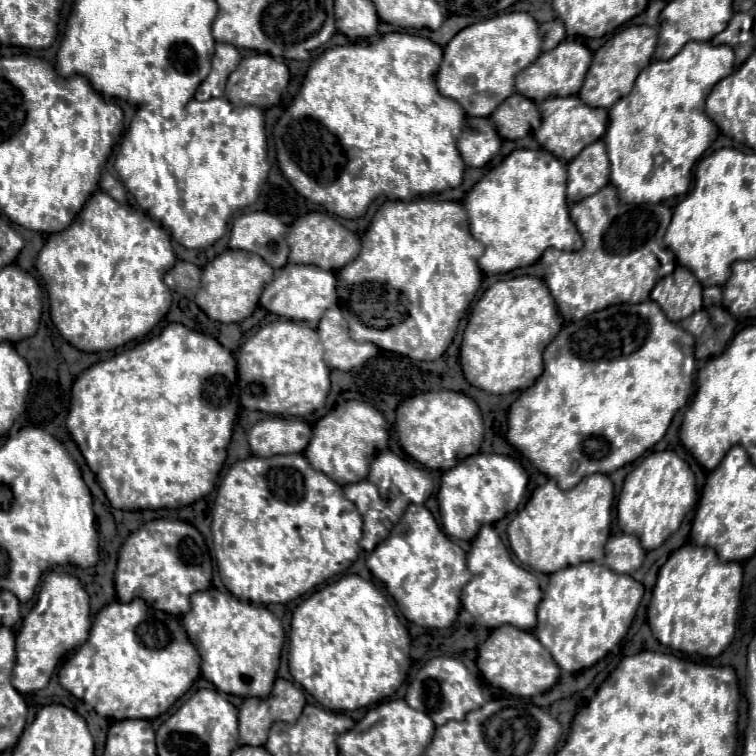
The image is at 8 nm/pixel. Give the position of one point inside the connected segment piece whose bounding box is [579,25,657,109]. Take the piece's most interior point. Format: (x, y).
(615, 66)

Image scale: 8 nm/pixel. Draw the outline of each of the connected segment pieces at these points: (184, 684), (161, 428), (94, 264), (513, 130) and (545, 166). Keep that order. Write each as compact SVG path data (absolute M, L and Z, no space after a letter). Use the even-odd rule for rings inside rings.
M143 599L131 603L113 601L94 617L85 645L77 648L59 669L61 685L75 697L89 703L97 715L107 719L155 719L165 713L201 675L201 657L189 641L177 617L149 607Z
M169 323L157 337L141 341L133 349L125 349L107 361L99 361L77 377L77 381L73 383L71 411L69 411L65 423L67 423L67 429L71 431L75 443L79 445L83 457L87 459L89 469L95 473L97 483L101 485L101 489L105 491L105 495L113 507L127 509L127 511L135 511L135 509L177 509L177 507L185 507L185 505L199 501L201 497L205 497L213 489L217 475L219 475L219 471L225 463L225 457L227 457L227 445L231 441L233 423L235 423L237 409L239 409L239 389L237 389L235 373L237 373L236 360L233 359L231 351L227 351L217 339L187 329L181 323Z
M101 189L93 193L65 231L53 233L45 241L35 263L49 291L49 305L53 305L51 319L55 327L73 347L85 353L109 351L147 335L171 307L171 291L163 277L173 265L175 253L169 233L143 211L117 203Z
M519 93L505 99L491 115L491 121L503 139L521 139L541 123L537 105Z
M515 149L511 155L507 155L507 157L503 159L501 165L497 165L495 169L491 169L491 171L467 193L467 197L463 199L463 207L465 207L465 211L467 211L467 215L469 215L469 229L471 229L471 235L473 235L477 241L481 241L481 243L485 245L485 253L483 253L483 257L479 259L479 267L481 267L485 273L507 273L507 271L513 271L513 269L517 269L517 267L533 265L533 263L539 261L539 257L543 255L543 251L549 249L549 247L565 249L565 251L579 251L579 249L581 249L581 247L579 247L579 241L581 241L581 245L583 245L583 239L579 237L577 227L575 227L573 221L569 219L569 207L567 207L567 199L565 199L565 183L567 183L567 167L565 167L557 157L553 157L549 151L543 151L543 149L539 149L539 151Z

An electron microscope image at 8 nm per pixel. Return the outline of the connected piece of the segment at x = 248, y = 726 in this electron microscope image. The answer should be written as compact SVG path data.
M277 679L273 693L265 699L245 699L241 709L239 709L239 745L265 745L267 741L267 731L275 721L285 721L285 723L295 723L305 707L305 695L299 687L295 687L287 679Z

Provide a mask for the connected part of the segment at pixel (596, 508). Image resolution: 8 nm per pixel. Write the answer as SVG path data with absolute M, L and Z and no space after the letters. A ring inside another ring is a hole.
M593 473L569 491L559 489L555 479L537 487L527 505L511 519L507 527L510 550L527 569L555 573L571 565L603 559L603 547L611 531L613 483L603 473Z

